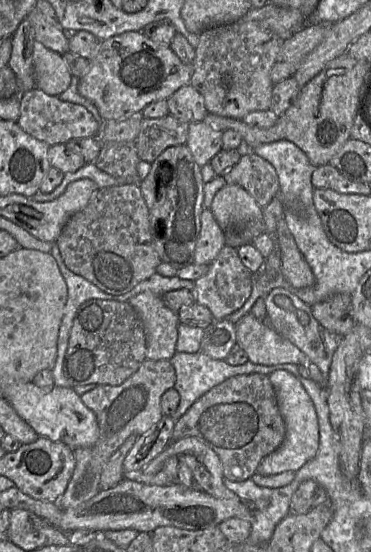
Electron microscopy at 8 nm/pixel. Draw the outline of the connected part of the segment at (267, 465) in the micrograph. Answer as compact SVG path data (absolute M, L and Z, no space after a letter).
M277 370L268 375L276 392L280 414L285 423L286 433L281 446L265 457L257 473L264 476L277 475L286 471L297 472L315 457L319 447L319 424L317 413L302 383L290 372Z

